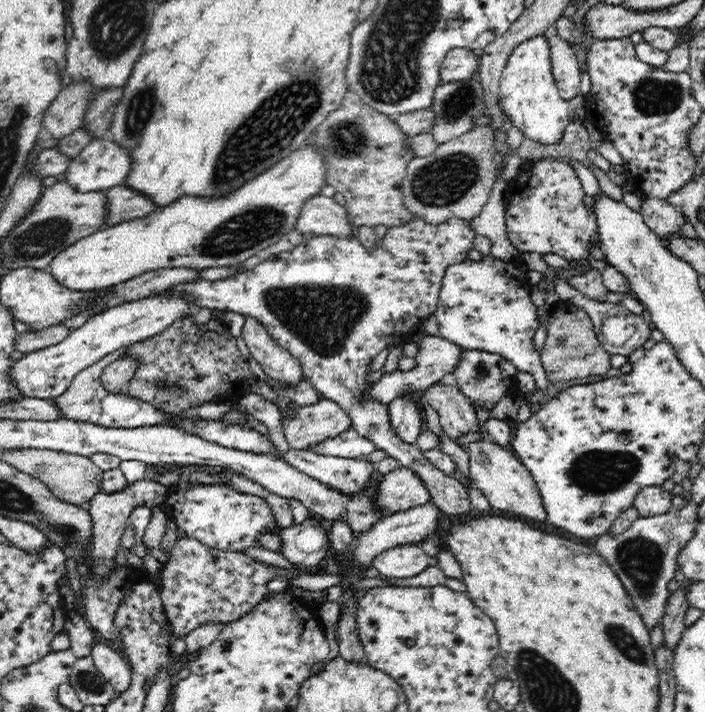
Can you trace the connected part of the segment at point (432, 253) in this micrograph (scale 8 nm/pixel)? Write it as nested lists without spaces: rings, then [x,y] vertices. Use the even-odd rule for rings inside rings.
[[[414,215],[408,224],[387,228],[386,234],[382,239],[379,239],[376,242],[376,246],[374,246],[374,248],[366,248],[366,246],[357,239],[356,233],[348,234],[348,236],[316,235],[313,239],[303,240],[298,246],[294,247],[290,251],[284,251],[278,255],[270,255],[260,264],[254,266],[251,270],[215,281],[204,281],[198,279],[194,280],[194,282],[182,282],[182,284],[176,284],[176,286],[170,286],[170,288],[166,288],[166,290],[160,290],[160,292],[150,294],[148,297],[173,295],[176,293],[178,295],[182,295],[182,297],[184,297],[184,299],[186,299],[186,301],[188,301],[194,309],[201,307],[212,310],[217,309],[222,312],[234,311],[238,314],[244,315],[244,317],[250,316],[259,320],[266,327],[266,330],[272,335],[272,338],[282,348],[285,348],[288,352],[290,352],[290,354],[292,354],[292,356],[299,359],[300,366],[303,370],[303,376],[308,378],[310,382],[314,384],[314,388],[321,393],[323,398],[336,402],[336,404],[339,404],[339,406],[349,414],[353,429],[356,433],[372,441],[372,443],[376,445],[377,450],[382,450],[385,452],[386,456],[396,459],[399,466],[408,468],[408,470],[412,470],[412,472],[416,473],[416,475],[420,477],[420,480],[422,480],[422,483],[424,483],[424,487],[428,489],[430,502],[434,503],[437,507],[449,515],[454,515],[454,519],[456,519],[458,517],[469,516],[471,508],[464,485],[453,477],[453,475],[446,474],[445,472],[438,470],[438,468],[432,465],[432,463],[428,462],[428,459],[422,455],[422,450],[418,446],[400,441],[400,439],[396,437],[396,433],[394,433],[392,425],[390,425],[390,417],[387,406],[378,402],[374,403],[374,401],[362,401],[362,396],[364,396],[364,393],[362,392],[364,392],[368,386],[371,386],[370,383],[366,383],[364,378],[366,378],[366,375],[369,373],[368,367],[370,366],[370,362],[372,362],[372,358],[374,358],[379,352],[382,352],[384,348],[388,349],[389,346],[402,345],[406,342],[412,342],[412,340],[416,338],[416,334],[418,334],[418,329],[414,328],[422,327],[423,323],[435,313],[439,299],[440,286],[442,286],[442,278],[446,268],[448,268],[448,265],[462,262],[462,260],[466,260],[466,258],[468,258],[468,252],[466,252],[466,250],[473,248],[473,242],[476,235],[478,234],[476,234],[475,230],[473,230],[471,220],[452,218],[450,220],[446,220],[446,222],[442,222],[442,224],[430,224],[423,218]]]

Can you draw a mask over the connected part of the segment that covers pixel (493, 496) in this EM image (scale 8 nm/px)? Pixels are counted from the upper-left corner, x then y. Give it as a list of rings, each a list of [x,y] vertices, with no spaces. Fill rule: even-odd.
[[[483,439],[468,443],[465,449],[468,452],[470,480],[489,500],[492,512],[546,522],[547,515],[534,477],[510,448],[505,449],[490,440]]]

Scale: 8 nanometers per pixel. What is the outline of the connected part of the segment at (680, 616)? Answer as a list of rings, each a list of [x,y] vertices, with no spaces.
[[[680,588],[674,594],[667,597],[666,608],[662,620],[662,632],[664,635],[664,647],[676,650],[681,634],[687,627],[685,625],[685,614],[689,609],[687,588]]]

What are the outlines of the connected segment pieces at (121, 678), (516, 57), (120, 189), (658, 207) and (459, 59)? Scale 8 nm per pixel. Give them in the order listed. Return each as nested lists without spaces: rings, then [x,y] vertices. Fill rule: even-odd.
[[[100,643],[94,645],[91,656],[100,674],[116,689],[118,695],[128,690],[131,683],[131,668],[124,662],[120,653]]]
[[[544,35],[527,38],[514,48],[499,87],[499,104],[512,120],[513,126],[520,128],[526,137],[542,144],[560,142],[570,118],[575,117],[575,121],[579,121],[588,112],[585,95],[576,96],[570,102],[561,97],[554,79],[550,43]]]
[[[125,183],[109,188],[105,193],[107,194],[107,214],[109,214],[106,227],[142,218],[157,208],[157,204],[149,196],[141,194]]]
[[[646,197],[638,212],[646,225],[661,237],[677,234],[684,224],[684,214],[666,199]]]
[[[466,48],[450,50],[441,65],[441,83],[448,84],[476,78],[479,58]]]

